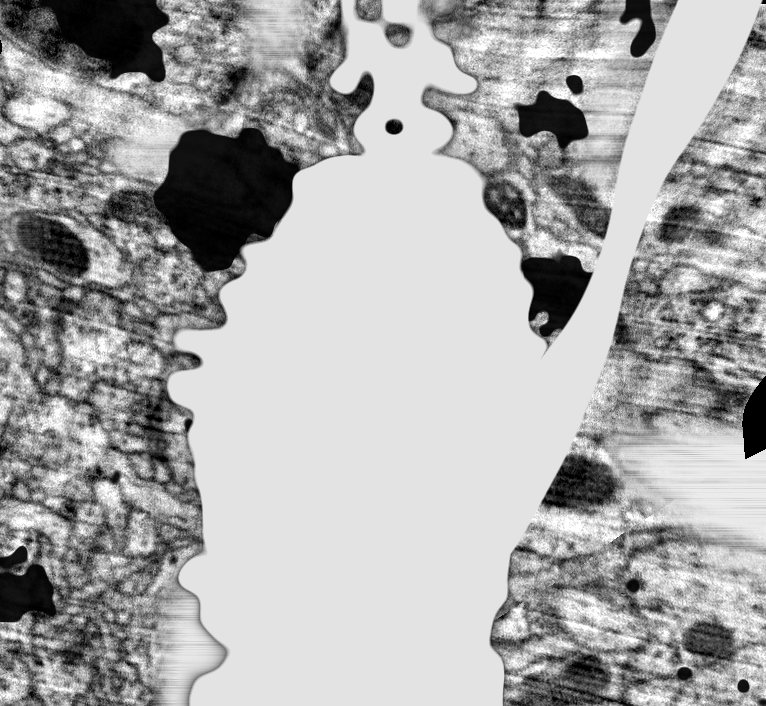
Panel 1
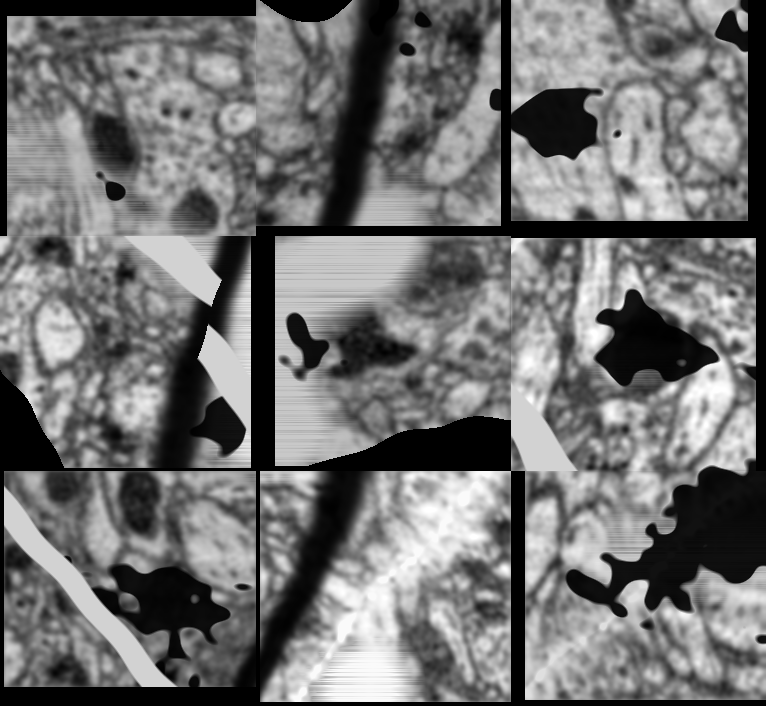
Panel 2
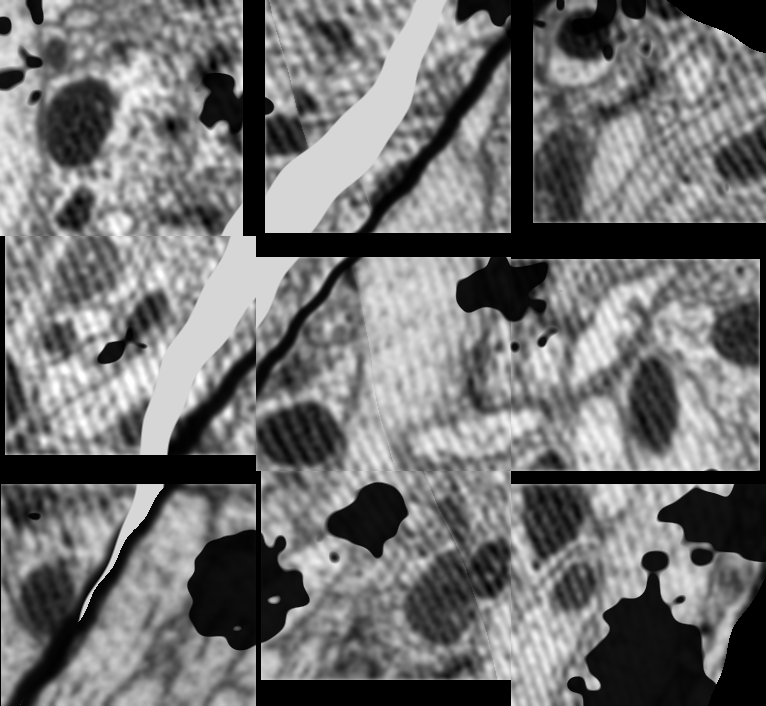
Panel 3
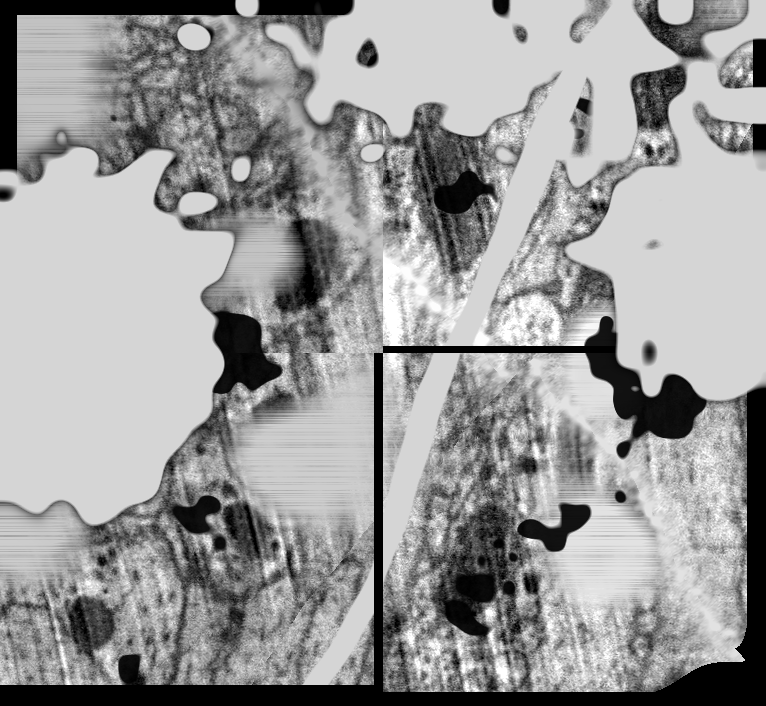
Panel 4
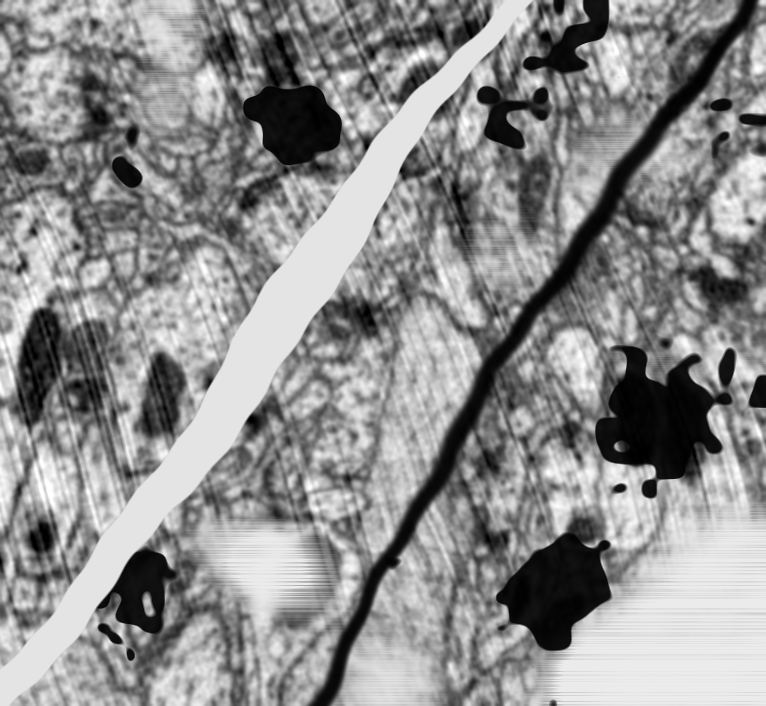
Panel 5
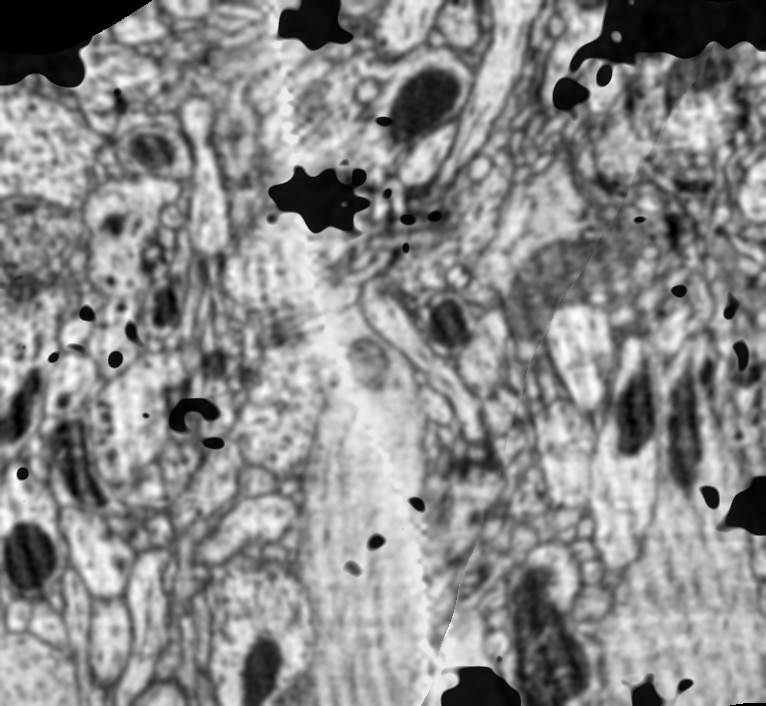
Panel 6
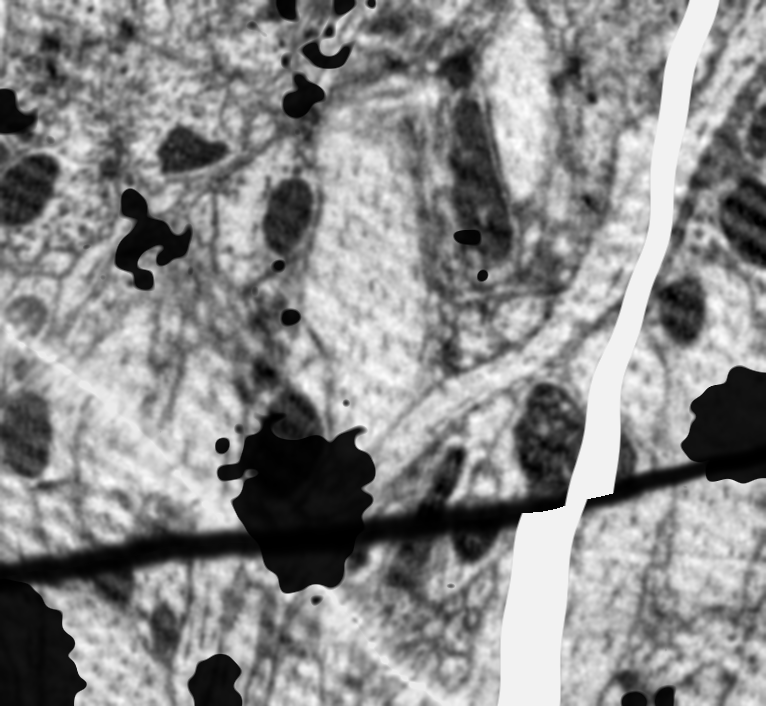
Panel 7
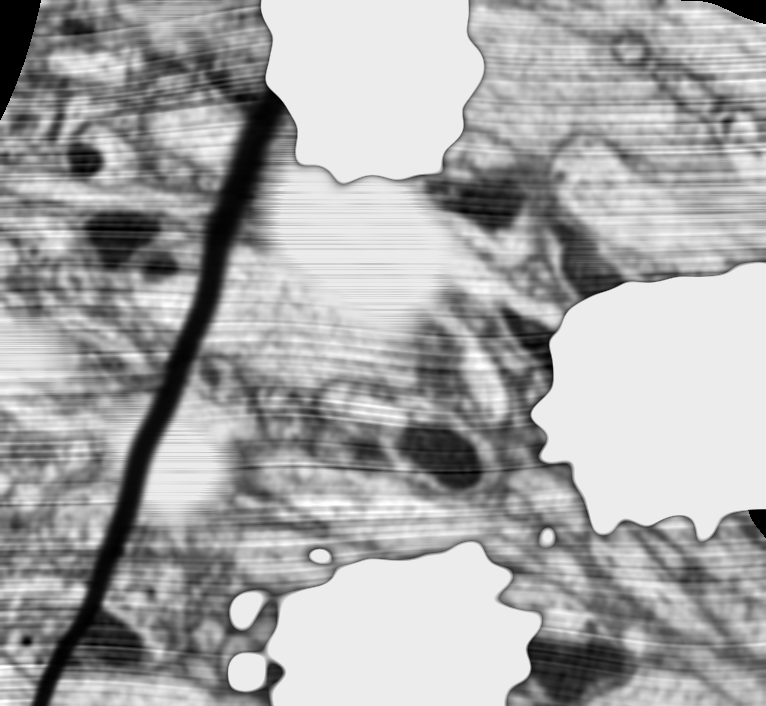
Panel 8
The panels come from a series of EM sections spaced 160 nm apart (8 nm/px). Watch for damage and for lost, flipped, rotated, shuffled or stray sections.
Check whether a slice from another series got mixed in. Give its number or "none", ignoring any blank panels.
none

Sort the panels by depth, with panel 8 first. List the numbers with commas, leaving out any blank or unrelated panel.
8, 7, 3, 4, 1, 5, 6, 2

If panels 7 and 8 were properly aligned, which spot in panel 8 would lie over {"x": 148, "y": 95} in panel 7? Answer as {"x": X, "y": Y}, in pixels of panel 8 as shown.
{"x": 102, "y": 518}

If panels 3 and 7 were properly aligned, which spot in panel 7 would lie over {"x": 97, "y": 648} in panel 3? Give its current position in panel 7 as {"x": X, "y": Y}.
{"x": 197, "y": 643}

